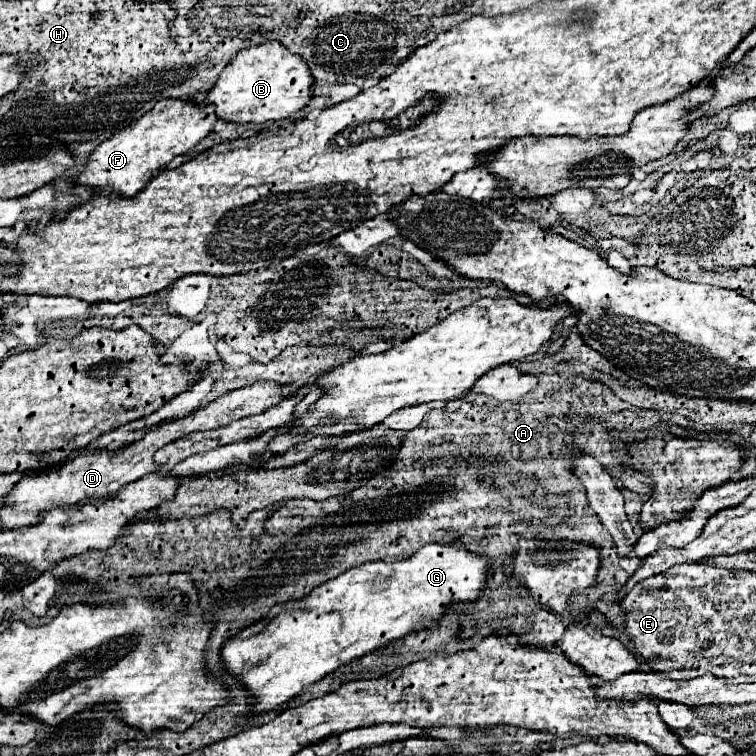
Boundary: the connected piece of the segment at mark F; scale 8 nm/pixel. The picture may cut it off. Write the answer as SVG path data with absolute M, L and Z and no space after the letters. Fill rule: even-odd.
M163 99L141 119L133 121L123 131L115 133L103 141L89 155L87 165L71 181L75 185L85 185L91 189L113 189L121 197L133 197L139 193L155 173L159 173L173 157L185 155L193 149L203 137L211 133L211 127L217 123L215 107L195 105L179 99Z

